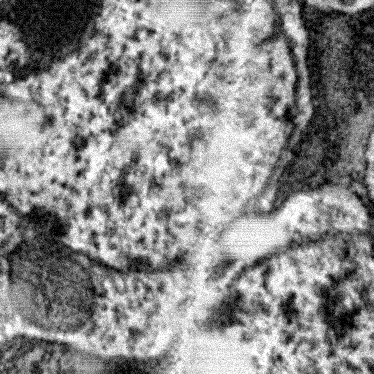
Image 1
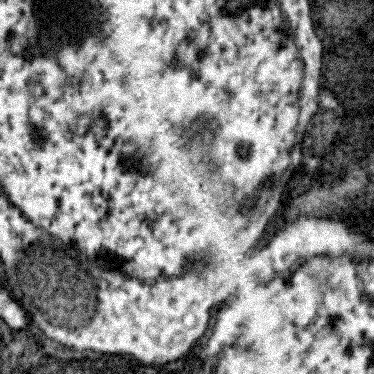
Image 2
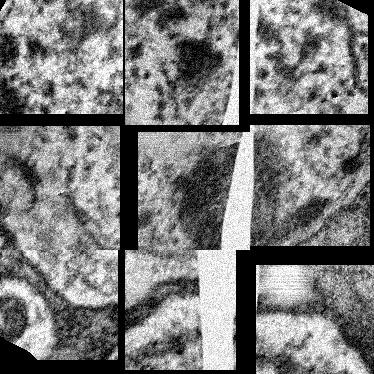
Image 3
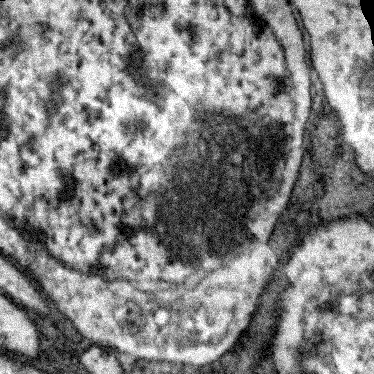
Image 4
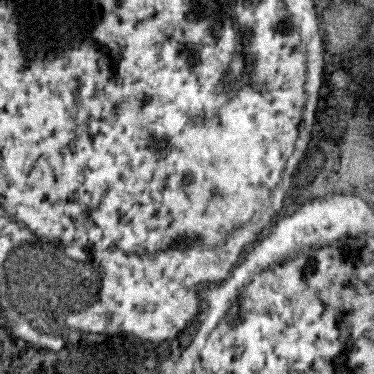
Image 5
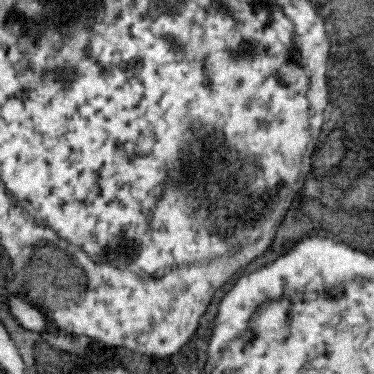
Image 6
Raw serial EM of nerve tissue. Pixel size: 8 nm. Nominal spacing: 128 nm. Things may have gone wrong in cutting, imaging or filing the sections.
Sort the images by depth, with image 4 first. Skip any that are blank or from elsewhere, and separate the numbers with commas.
4, 3, 6, 2, 5, 1

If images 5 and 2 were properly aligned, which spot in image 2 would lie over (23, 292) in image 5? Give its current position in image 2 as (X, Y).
(32, 289)

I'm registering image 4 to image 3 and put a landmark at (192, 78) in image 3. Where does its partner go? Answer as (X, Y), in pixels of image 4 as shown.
(146, 88)

